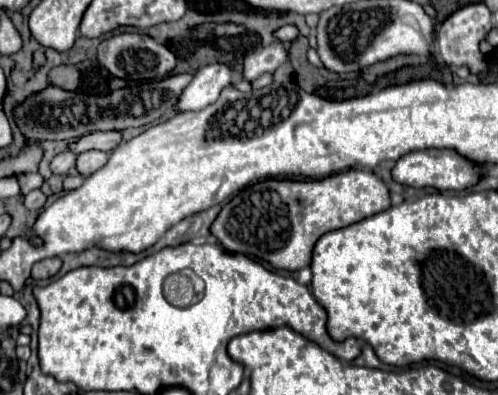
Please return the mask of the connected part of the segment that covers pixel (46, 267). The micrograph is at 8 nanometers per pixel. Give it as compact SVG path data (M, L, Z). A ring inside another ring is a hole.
M55 256L55 258L45 258L45 260L39 260L39 262L33 264L31 276L33 276L35 280L47 280L47 278L51 278L53 274L57 274L59 268L61 268L61 258L57 258L57 256Z

